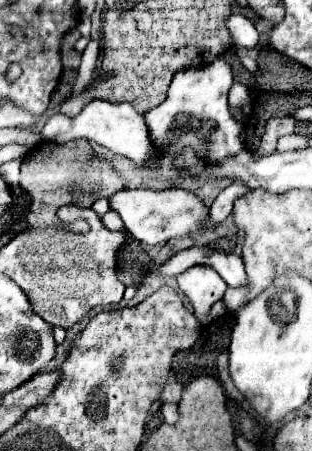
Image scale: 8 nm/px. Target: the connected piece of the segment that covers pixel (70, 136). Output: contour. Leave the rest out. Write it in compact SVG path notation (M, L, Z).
M91 100L81 110L81 114L75 116L75 118L57 114L57 120L55 120L55 114L49 116L45 126L43 126L43 132L41 132L41 140L57 142L57 144L65 144L65 142L75 140L75 138L93 140L93 142L109 148L111 152L129 158L135 164L149 164L155 158L155 150L153 150L153 146L149 142L147 128L143 124L143 116L137 114L133 110L133 106L128 102L113 104L107 102L107 100Z

